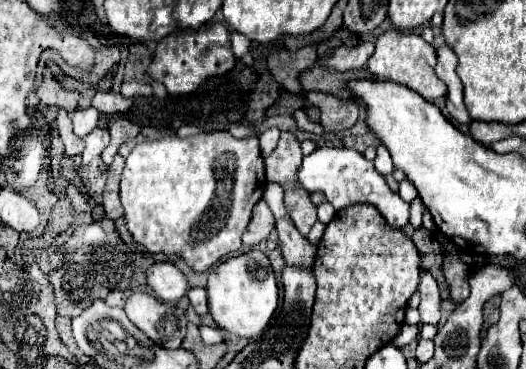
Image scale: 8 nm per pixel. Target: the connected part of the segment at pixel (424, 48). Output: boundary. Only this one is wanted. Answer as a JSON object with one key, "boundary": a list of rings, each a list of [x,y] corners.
{"boundary":[[[394,29],[394,31],[384,31],[378,37],[376,51],[368,61],[368,71],[382,81],[394,81],[394,83],[410,87],[412,91],[422,95],[426,101],[434,101],[446,95],[446,85],[436,77],[434,63],[436,63],[436,49],[430,43],[426,43],[416,33],[404,33]]]}

